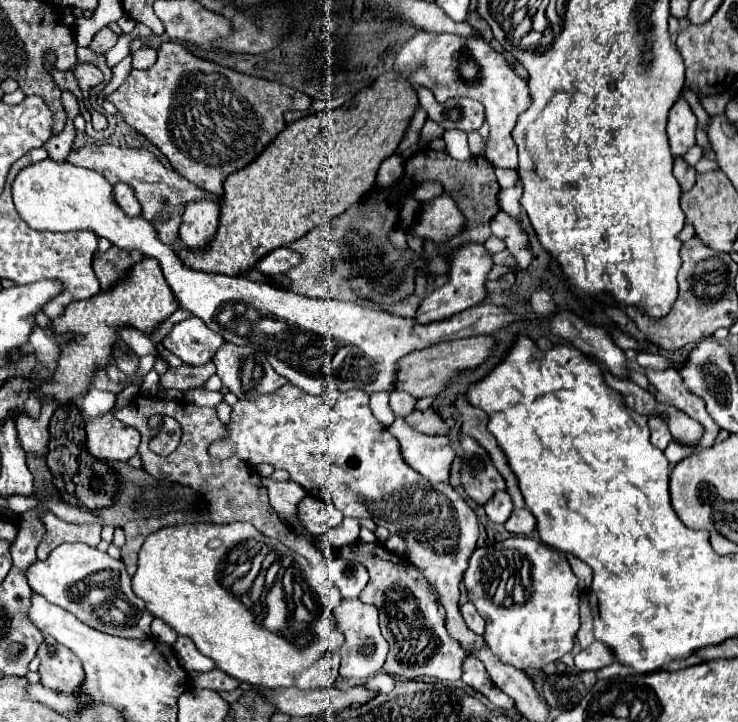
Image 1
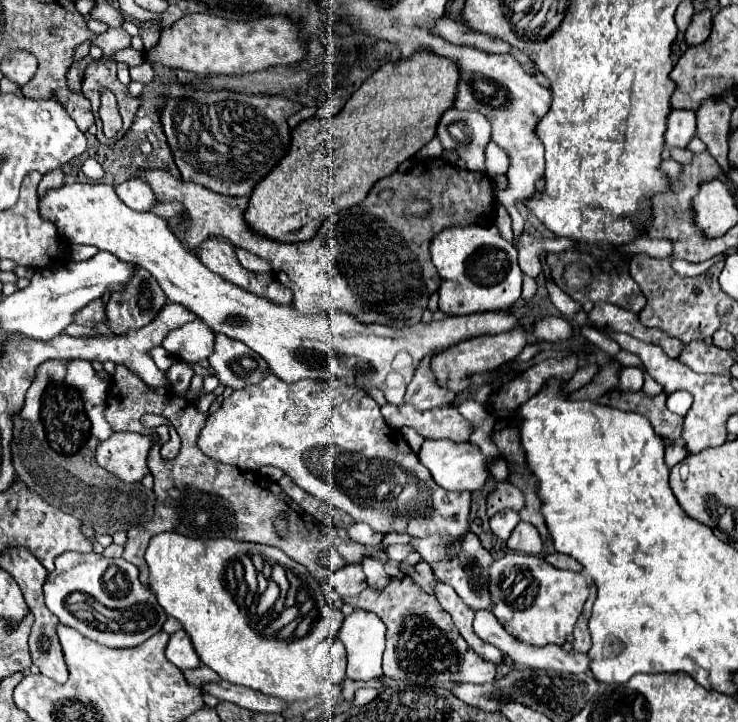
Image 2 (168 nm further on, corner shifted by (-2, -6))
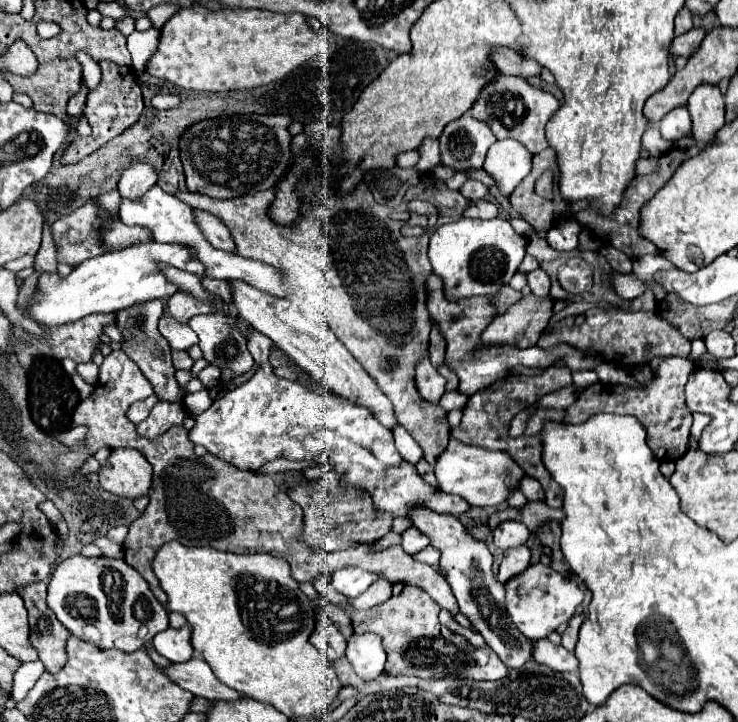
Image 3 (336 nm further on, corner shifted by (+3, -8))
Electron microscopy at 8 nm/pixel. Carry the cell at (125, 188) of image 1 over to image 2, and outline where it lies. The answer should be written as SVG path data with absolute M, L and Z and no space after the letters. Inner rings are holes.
M130 179L126 183L120 183L116 187L116 193L134 211L148 211L150 203L156 201L152 189L140 179Z

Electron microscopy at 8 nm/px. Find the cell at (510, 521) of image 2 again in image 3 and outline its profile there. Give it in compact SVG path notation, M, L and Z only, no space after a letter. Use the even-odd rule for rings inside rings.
M505 521L501 523L495 531L493 531L493 539L495 539L495 545L501 549L501 551L507 551L507 549L513 549L513 547L521 547L527 543L529 539L529 529L519 523L519 521Z

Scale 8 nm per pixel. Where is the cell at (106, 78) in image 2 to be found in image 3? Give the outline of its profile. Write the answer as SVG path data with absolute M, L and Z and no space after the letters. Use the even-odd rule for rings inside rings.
M101 61L99 65L101 65L101 71L103 71L101 83L95 91L89 91L87 103L85 103L85 115L89 119L89 125L91 125L93 133L89 137L77 137L75 143L73 143L75 149L65 149L63 151L63 155L61 155L63 163L77 163L83 157L87 157L89 153L97 151L107 141L121 135L129 125L133 125L143 111L141 87L137 83L137 75L131 73L131 67L121 67L113 61Z

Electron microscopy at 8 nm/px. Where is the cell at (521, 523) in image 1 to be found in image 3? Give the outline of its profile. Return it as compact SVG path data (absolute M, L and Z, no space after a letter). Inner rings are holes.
M525 545L505 551L505 557L503 557L501 567L499 567L497 581L501 581L505 585L505 581L509 581L509 577L515 577L517 573L525 571L529 567L529 561L531 561L531 553Z

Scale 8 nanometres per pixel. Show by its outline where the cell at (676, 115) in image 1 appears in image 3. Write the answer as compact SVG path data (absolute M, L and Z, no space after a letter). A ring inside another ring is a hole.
M685 107L673 109L671 113L667 113L659 121L659 131L661 131L663 139L669 139L669 141L677 141L677 139L689 135L691 133L691 117L689 117L689 111Z

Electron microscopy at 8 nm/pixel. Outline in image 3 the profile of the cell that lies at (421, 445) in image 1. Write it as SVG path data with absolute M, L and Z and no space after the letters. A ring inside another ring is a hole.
M450 438L449 447L437 459L437 465L433 469L435 469L435 477L439 481L441 491L459 495L475 507L495 507L495 505L505 503L511 489L515 489L519 485L519 481L525 477L525 471L517 465L515 459L511 459L511 455L507 455L503 451L469 447L453 438Z

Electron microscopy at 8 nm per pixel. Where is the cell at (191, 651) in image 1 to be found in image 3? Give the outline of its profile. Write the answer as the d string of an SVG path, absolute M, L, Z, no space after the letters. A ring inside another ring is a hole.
M189 625L181 629L165 629L153 637L153 645L157 653L161 653L165 659L171 663L181 663L189 661L193 655L193 645L189 641Z

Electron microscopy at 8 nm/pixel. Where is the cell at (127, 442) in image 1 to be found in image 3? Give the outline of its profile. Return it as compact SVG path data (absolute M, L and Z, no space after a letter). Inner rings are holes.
M115 449L111 451L109 463L113 467L99 469L99 483L103 489L133 501L149 493L153 469L139 451Z

